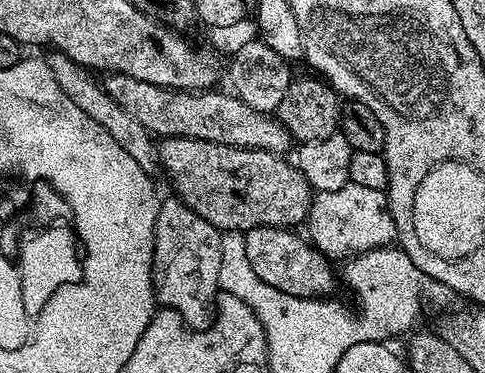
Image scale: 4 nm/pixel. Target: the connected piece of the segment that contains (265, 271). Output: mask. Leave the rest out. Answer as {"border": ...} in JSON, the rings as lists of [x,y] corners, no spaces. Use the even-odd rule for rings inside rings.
{"border":[[[264,225],[263,227],[246,229],[243,234],[246,243],[247,260],[251,269],[263,279],[263,282],[270,284],[271,287],[278,288],[279,291],[286,292],[287,295],[297,297],[324,298],[326,295],[332,294],[329,293],[333,289],[333,269],[329,266],[329,263],[331,263],[330,258],[318,250],[317,246],[306,240],[304,236],[301,238],[297,231],[289,227]]]}

